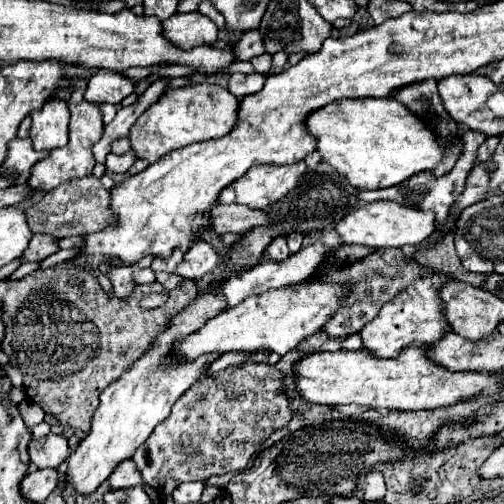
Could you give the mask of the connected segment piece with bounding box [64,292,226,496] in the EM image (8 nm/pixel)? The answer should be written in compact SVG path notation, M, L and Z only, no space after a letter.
M204 294L192 300L182 314L174 316L174 322L170 328L154 340L154 346L126 372L126 376L120 376L110 388L106 388L100 396L100 406L94 412L92 428L86 434L86 438L78 444L78 448L66 458L66 472L64 478L72 486L76 494L90 496L96 492L96 488L114 472L114 468L124 462L126 458L132 458L136 448L152 434L152 430L170 416L172 406L176 400L192 386L196 384L202 374L206 372L208 364L218 356L200 356L194 362L182 360L182 364L166 366L170 344L176 338L182 338L194 330L198 330L206 320L210 320L214 314L222 312L226 302L222 296L216 294Z

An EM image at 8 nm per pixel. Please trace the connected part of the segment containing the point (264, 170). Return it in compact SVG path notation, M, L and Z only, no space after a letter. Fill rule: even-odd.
M306 162L290 166L272 166L262 164L252 168L246 178L236 180L226 186L220 204L244 204L250 208L268 208L288 192L292 192L306 174Z

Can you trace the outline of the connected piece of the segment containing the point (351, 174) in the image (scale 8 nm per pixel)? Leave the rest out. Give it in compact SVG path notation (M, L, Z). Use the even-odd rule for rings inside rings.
M392 96L336 100L310 112L306 128L316 138L316 150L322 160L334 166L358 190L388 188L422 170L434 170L436 176L442 176L460 154L456 144L438 148L434 134Z

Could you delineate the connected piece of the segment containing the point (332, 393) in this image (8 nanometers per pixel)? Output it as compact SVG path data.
M408 346L392 360L376 360L374 356L368 356L366 350L314 352L298 360L292 368L296 392L304 400L324 406L358 404L376 410L432 410L474 398L478 394L492 396L502 388L494 374L450 372L426 360L424 352L426 346Z

